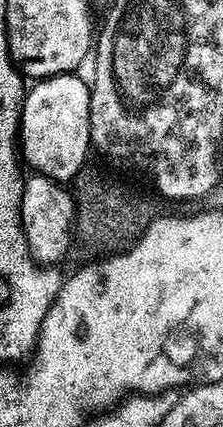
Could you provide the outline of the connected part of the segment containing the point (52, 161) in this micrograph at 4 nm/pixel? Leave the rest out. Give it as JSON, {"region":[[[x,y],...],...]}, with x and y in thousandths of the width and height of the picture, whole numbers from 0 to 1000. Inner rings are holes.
{"region":[[[296,173],[170,187],[117,213],[112,239],[94,248],[90,363],[117,386],[130,382],[148,391],[152,405],[224,412],[260,426],[323,424],[408,365],[399,361],[408,358],[399,323],[408,206],[354,180],[345,173]]]}

